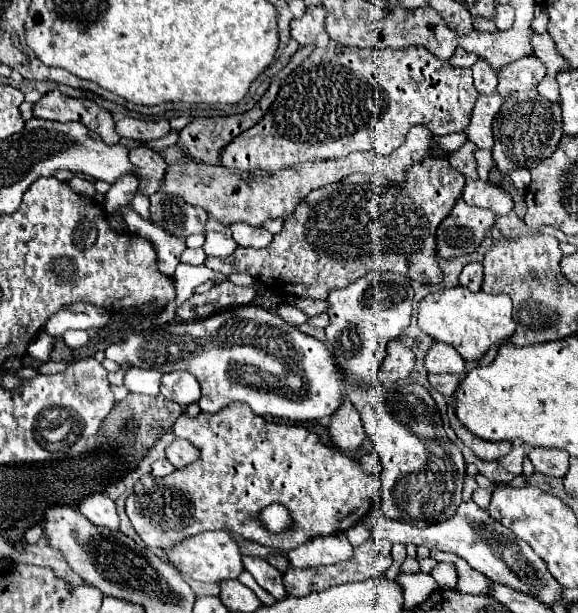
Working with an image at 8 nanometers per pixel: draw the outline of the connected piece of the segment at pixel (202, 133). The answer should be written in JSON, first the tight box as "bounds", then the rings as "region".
{"bounds":[180,81,280,165],"region":[[[272,81],[268,91],[264,93],[264,97],[258,101],[258,105],[252,109],[252,111],[246,111],[242,115],[232,115],[228,119],[224,117],[212,117],[212,119],[206,119],[206,117],[200,117],[200,119],[194,119],[190,125],[186,125],[182,131],[180,131],[180,143],[184,145],[186,153],[190,159],[194,161],[202,161],[202,163],[208,163],[208,165],[218,165],[218,155],[222,151],[222,147],[232,141],[236,135],[240,135],[242,131],[254,127],[262,115],[266,113],[266,109],[270,107],[270,103],[274,101],[280,88],[280,81]]]}

